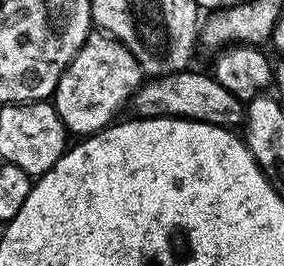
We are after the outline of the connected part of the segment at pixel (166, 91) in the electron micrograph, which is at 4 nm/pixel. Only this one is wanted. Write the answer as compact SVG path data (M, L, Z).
M189 68L180 73L143 80L132 98L133 112L139 117L183 117L189 121L223 125L225 129L241 126L246 120L243 101L232 95L228 87L220 87L220 83L209 72L194 72L193 68Z

